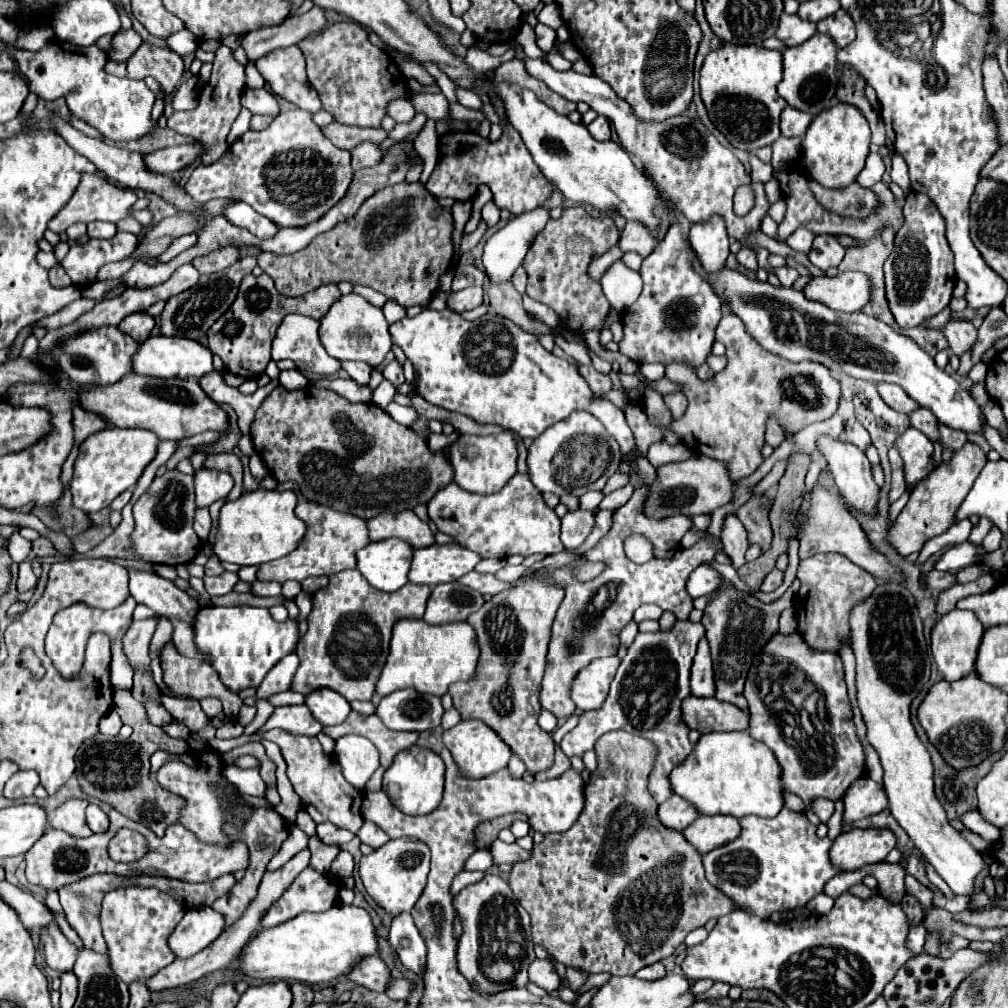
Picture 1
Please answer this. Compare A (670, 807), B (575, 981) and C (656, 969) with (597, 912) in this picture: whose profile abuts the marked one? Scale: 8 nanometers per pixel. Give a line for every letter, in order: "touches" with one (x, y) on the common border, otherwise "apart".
A: touches (662, 825)
B: touches (578, 969)
C: touches (646, 966)

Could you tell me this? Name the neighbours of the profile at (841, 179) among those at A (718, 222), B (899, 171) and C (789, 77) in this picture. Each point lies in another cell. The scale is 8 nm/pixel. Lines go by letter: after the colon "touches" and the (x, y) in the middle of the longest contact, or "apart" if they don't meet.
A: apart
B: apart
C: touches (822, 111)

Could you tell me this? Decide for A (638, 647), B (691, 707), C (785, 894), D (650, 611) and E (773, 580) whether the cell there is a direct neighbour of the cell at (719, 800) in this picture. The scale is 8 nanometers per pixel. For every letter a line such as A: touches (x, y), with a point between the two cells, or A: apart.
A: touches (674, 767)
B: touches (724, 731)
C: touches (761, 816)
D: apart
E: apart

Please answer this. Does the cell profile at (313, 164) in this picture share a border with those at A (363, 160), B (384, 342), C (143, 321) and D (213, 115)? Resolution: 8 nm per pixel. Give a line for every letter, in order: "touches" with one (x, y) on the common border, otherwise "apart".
A: touches (350, 161)
B: apart
C: apart
D: touches (218, 159)

